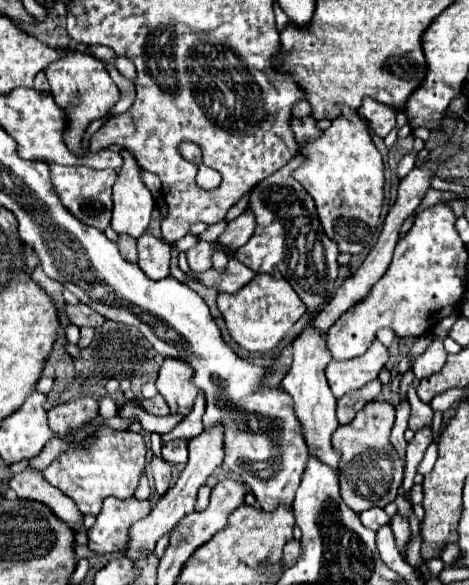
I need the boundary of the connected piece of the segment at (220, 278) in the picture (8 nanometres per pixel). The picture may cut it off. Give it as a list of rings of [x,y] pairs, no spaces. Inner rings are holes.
[[[184,253],[178,257],[178,265],[180,265],[180,269],[182,269],[186,275],[198,279],[198,281],[200,281],[202,285],[206,285],[206,287],[216,289],[218,293],[236,293],[236,291],[240,291],[240,289],[254,277],[254,271],[250,271],[248,267],[242,267],[242,263],[238,263],[238,259],[234,259],[234,257],[230,257],[230,261],[228,261],[228,265],[226,265],[224,271],[194,273],[194,271],[188,267],[188,263],[186,263]]]

